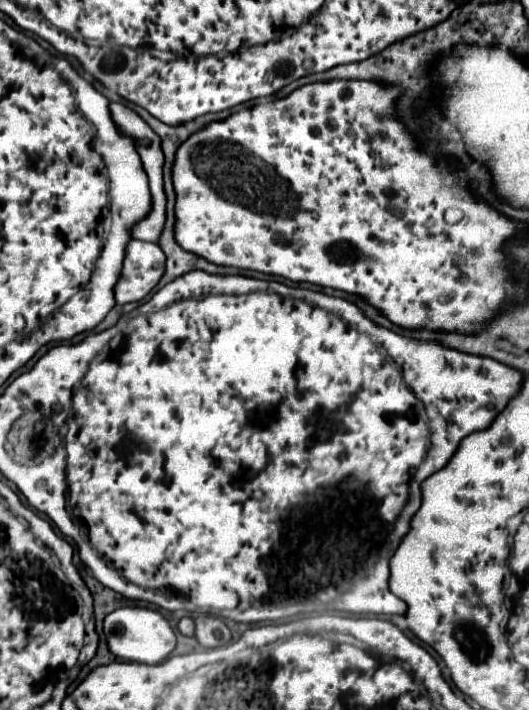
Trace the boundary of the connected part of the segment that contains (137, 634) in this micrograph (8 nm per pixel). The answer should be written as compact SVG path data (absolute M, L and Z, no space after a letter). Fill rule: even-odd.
M135 606L119 608L105 616L103 630L107 636L109 650L123 660L141 662L141 664L159 664L175 648L175 634L173 634L169 622L151 608L135 608Z

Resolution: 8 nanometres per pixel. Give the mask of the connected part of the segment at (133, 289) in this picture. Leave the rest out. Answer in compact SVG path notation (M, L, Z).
M131 240L125 248L125 260L119 280L113 288L115 304L143 300L165 272L165 254L153 242Z

